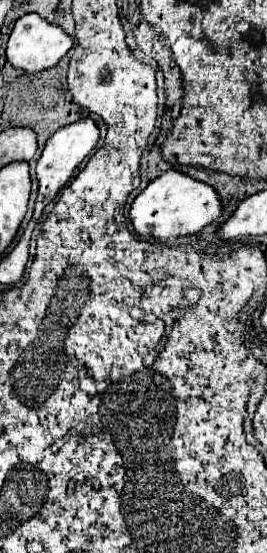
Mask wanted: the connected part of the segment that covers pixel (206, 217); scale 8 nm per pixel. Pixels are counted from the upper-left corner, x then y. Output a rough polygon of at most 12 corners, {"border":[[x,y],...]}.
{"border":[[166,171],[134,199],[142,237],[196,235],[222,215],[216,191]]}

